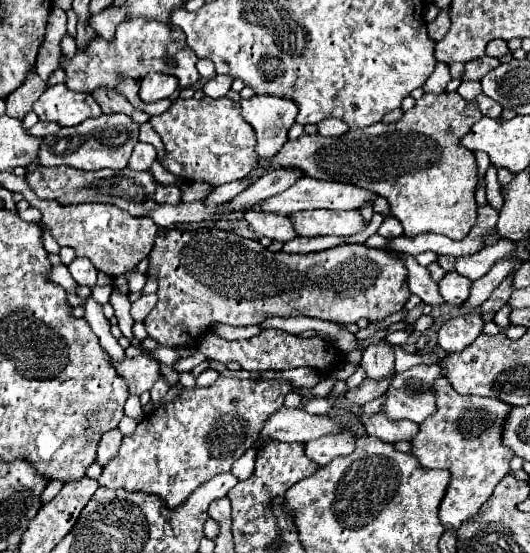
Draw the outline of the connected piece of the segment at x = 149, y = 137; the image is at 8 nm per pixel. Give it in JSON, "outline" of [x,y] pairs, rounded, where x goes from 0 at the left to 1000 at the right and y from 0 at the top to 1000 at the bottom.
{"outline":[[[281,219],[264,226],[262,255],[287,260],[294,268],[298,286],[313,282],[313,268],[309,268],[309,260],[302,246],[287,231]]]}

